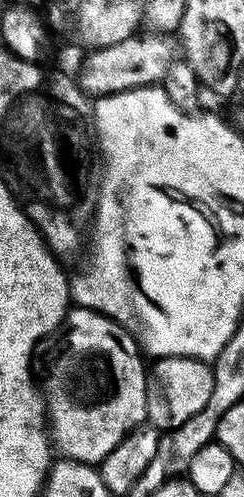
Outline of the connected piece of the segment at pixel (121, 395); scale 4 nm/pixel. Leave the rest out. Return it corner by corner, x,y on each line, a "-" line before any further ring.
73,306
67,313
67,327
53,338
58,340
48,341
50,344
45,352
45,373
39,376
39,388
43,393
47,432
62,457
92,466
100,465
105,456
111,454
115,446
119,446
125,435
145,420
147,368
141,365
142,357
136,351
129,352
121,336
122,329
111,317
102,312
93,312
90,308

